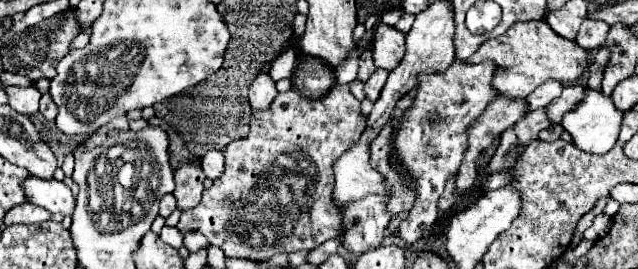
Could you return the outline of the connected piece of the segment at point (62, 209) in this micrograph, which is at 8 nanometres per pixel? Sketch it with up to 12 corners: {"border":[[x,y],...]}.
{"border":[[28,176],[26,200],[52,214],[72,216],[76,200],[56,178]]}

